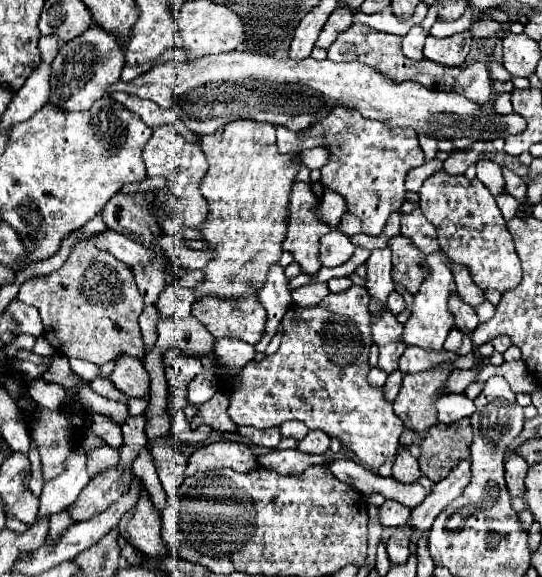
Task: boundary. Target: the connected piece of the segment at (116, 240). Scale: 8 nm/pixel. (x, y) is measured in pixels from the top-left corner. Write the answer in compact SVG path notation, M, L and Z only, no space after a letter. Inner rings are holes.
M104 230L104 232L96 234L94 244L96 244L96 248L110 252L114 258L122 260L128 266L146 264L148 260L154 258L154 254L148 248L144 248L142 244L136 244L132 238L126 238L112 230Z

